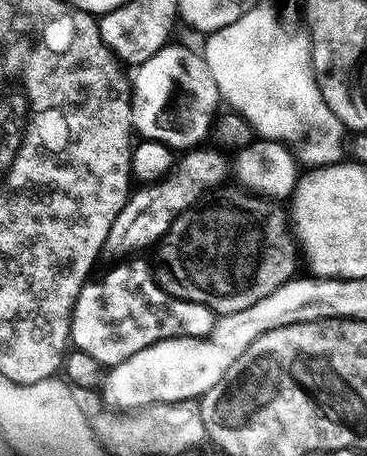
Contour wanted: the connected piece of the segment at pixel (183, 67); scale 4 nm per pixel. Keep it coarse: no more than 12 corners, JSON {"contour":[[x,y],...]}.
{"contour":[[167,43],[130,77],[131,122],[190,150],[221,97],[206,55]]}

